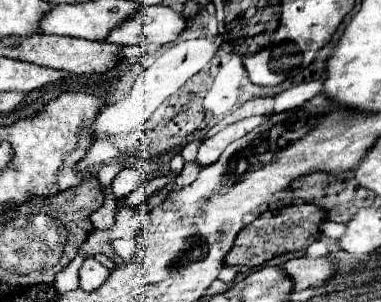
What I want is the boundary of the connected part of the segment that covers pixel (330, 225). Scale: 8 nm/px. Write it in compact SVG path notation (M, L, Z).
M331 220L323 222L323 226L321 226L321 232L329 238L339 238L339 236L343 236L345 230L347 230L347 224L337 224L337 222L331 222Z

